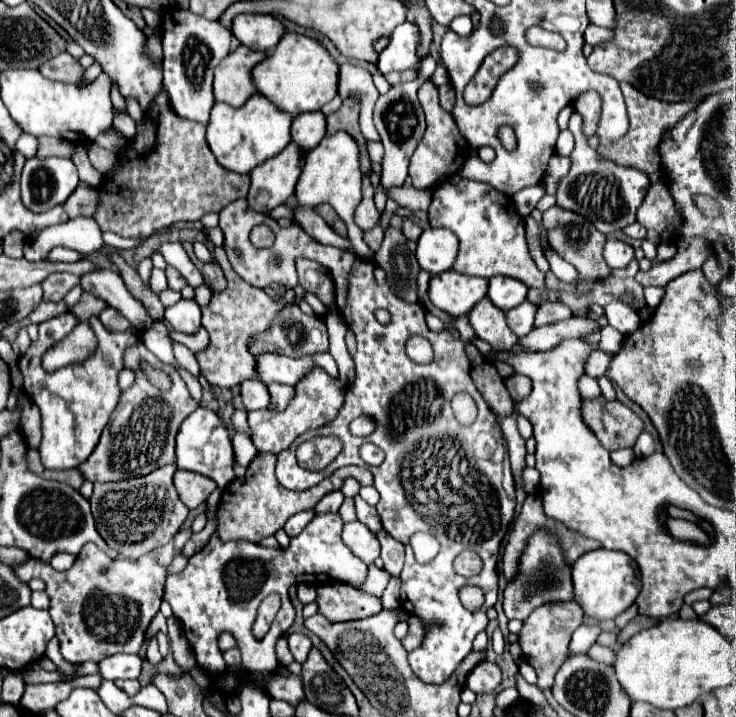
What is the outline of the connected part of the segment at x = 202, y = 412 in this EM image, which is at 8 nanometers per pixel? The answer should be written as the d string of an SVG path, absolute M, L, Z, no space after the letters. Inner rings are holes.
M199 407L183 421L177 433L177 467L211 477L219 485L219 489L225 489L235 479L233 465L235 465L235 457L233 457L233 445L229 439L227 425L211 409Z

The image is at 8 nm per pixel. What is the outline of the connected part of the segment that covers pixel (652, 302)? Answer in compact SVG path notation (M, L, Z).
M655 286L644 287L644 297L645 299L647 299L647 305L655 309L655 307L659 305L659 301L661 301L663 293L665 293L665 287L655 287Z

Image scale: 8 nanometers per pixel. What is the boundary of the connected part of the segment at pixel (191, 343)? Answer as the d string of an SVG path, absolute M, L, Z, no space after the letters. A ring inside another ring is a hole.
M163 317L161 321L167 325L167 331L169 331L171 339L177 341L177 343L183 343L183 345L189 347L193 353L199 353L199 351L203 351L203 349L209 347L209 335L207 335L207 331L205 331L203 327L197 331L197 335L185 335L185 333L177 333L177 331L165 321L165 317Z

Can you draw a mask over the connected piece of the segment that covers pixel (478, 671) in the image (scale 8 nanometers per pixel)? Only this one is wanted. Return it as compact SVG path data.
M483 661L479 663L467 677L467 687L473 693L491 693L501 683L501 669L495 663Z

